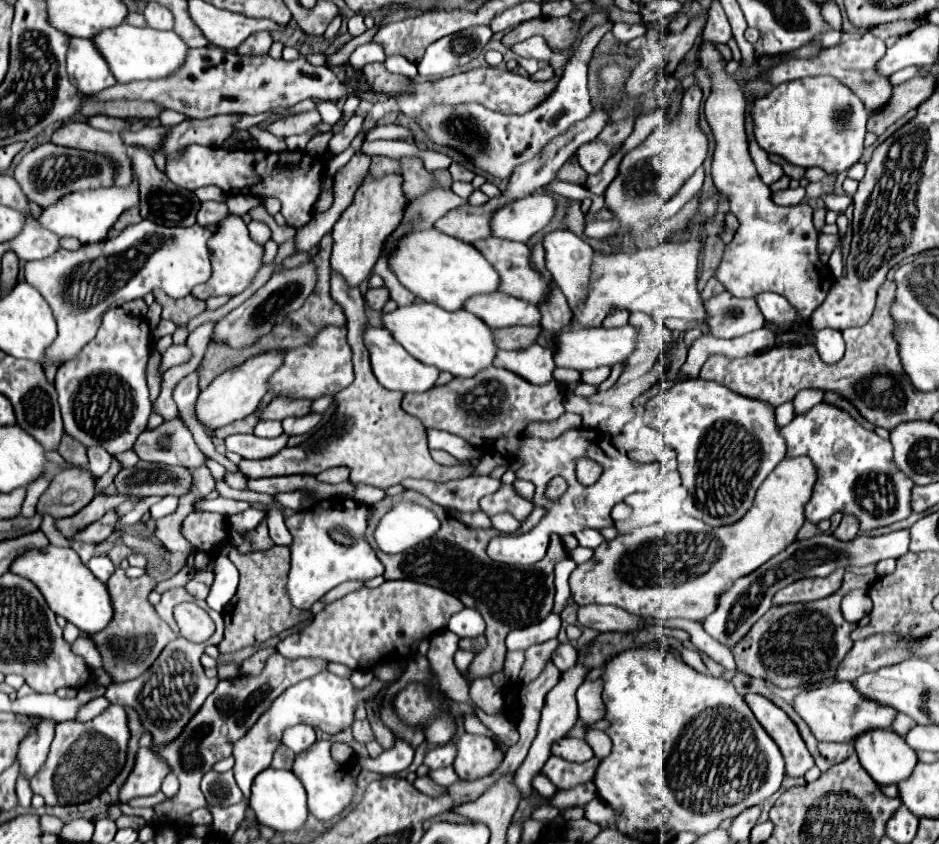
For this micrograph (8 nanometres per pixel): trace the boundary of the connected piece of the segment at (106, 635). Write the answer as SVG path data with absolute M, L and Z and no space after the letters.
M116 563L116 571L108 579L108 591L112 595L114 605L114 619L104 631L90 637L104 657L104 669L112 675L116 683L140 677L158 659L162 649L176 637L176 633L156 615L154 607L148 601L148 595L154 585L156 581L148 575L142 575L140 579L128 579L120 563Z

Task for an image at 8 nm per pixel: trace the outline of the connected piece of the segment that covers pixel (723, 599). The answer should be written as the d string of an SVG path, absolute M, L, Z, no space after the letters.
M908 529L892 531L886 535L878 535L878 537L856 535L850 541L840 541L834 533L820 533L812 539L794 541L782 553L766 561L760 569L752 571L748 577L736 579L732 589L720 595L716 611L704 619L704 631L712 635L716 641L720 641L722 645L726 645L728 649L732 649L732 645L736 645L736 641L740 641L740 637L744 637L744 633L748 633L748 629L772 607L770 599L778 589L804 577L828 577L836 569L852 571L852 569L874 567L882 559L888 559L888 557L898 559L904 553L908 553L908 543L910 543Z

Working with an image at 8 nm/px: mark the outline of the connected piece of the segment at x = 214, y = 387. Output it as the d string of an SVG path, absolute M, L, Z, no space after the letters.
M272 349L272 351L266 351L266 353L254 355L248 361L244 361L242 365L218 375L208 385L208 389L204 389L198 397L196 415L198 415L200 423L204 427L218 429L218 427L224 427L228 423L234 423L238 419L244 419L244 417L252 415L256 411L256 407L260 405L262 397L268 393L268 381L272 377L272 373L276 369L280 369L280 365L284 363L284 353L286 353L284 349L282 351Z

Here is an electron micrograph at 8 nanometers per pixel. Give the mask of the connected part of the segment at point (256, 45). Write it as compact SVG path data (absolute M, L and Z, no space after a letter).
M254 33L248 37L248 41L244 41L238 47L238 53L240 55L268 55L270 45L272 45L270 33Z

